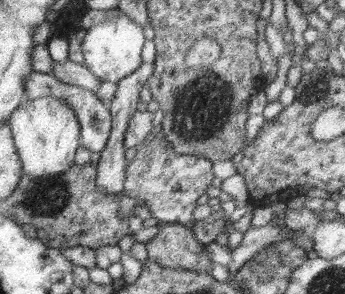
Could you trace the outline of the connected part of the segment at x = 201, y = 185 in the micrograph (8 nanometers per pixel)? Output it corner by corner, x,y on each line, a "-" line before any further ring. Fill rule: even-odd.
155,135
152,141
147,145
142,145
137,149
137,154
133,159
129,160
125,169
124,195
128,197
136,197
136,199
144,199
148,205
152,217
152,222
157,223
173,223
184,224
190,226
195,220
193,219
193,211
197,206
197,199
206,193
211,187
212,179
214,179
213,162
208,158
195,155
178,155
171,144
164,143
162,135

